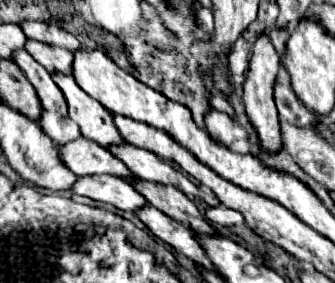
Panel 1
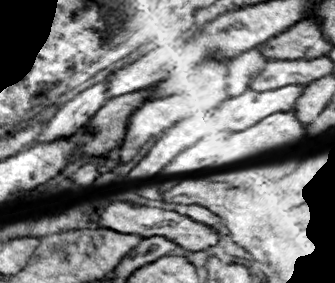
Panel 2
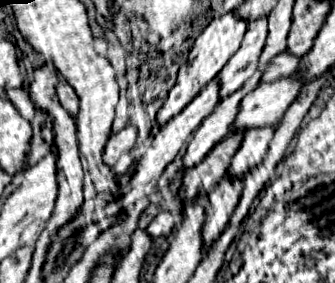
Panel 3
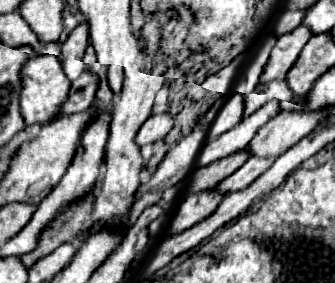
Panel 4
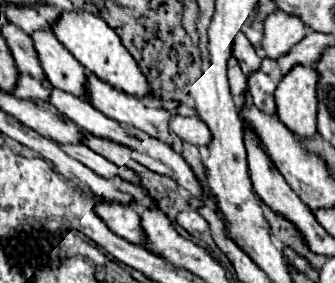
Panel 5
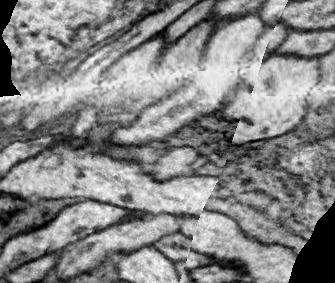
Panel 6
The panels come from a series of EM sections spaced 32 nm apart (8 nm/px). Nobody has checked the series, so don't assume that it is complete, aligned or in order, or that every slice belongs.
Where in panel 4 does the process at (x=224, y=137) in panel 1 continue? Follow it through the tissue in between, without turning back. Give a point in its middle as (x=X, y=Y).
(x=158, y=128)

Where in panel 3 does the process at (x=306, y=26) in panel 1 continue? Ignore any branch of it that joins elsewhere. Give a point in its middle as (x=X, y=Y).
(x=8, y=134)

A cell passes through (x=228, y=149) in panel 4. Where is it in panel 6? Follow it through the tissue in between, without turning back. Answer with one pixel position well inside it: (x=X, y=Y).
(x=236, y=35)

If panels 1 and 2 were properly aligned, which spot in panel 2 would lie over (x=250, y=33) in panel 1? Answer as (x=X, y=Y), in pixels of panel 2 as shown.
(x=221, y=229)

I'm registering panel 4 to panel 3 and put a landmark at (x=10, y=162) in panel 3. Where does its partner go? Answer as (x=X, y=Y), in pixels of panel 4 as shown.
(x=31, y=109)

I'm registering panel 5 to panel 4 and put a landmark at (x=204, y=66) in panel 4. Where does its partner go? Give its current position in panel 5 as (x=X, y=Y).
(x=144, y=47)

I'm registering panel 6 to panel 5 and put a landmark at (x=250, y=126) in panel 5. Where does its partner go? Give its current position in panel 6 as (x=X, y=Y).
(x=149, y=221)

